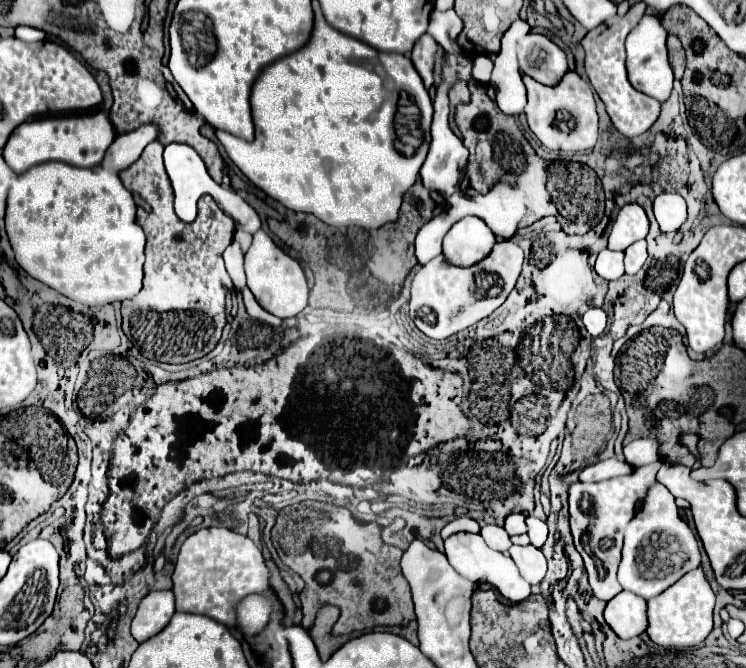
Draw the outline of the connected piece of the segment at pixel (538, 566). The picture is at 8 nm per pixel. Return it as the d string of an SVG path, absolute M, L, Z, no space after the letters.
M514 545L510 549L510 557L516 561L518 569L520 569L520 575L532 583L532 585L538 585L544 575L546 575L546 557L540 549L528 545L528 547L518 547Z

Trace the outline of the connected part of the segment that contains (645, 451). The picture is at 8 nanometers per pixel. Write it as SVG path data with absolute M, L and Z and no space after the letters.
M638 439L638 441L632 441L624 447L624 457L630 465L648 465L648 463L654 463L654 461L660 461L660 455L658 455L658 441L654 439Z

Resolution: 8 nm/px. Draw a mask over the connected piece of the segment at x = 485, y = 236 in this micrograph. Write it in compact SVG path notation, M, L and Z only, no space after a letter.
M464 217L452 225L444 237L442 255L450 265L476 265L496 245L496 235L480 217Z

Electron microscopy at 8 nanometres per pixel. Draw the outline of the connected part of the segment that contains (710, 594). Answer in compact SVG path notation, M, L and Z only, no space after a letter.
M698 567L686 573L668 591L652 597L648 601L648 637L660 647L696 647L712 631L712 611L714 611L714 591Z

